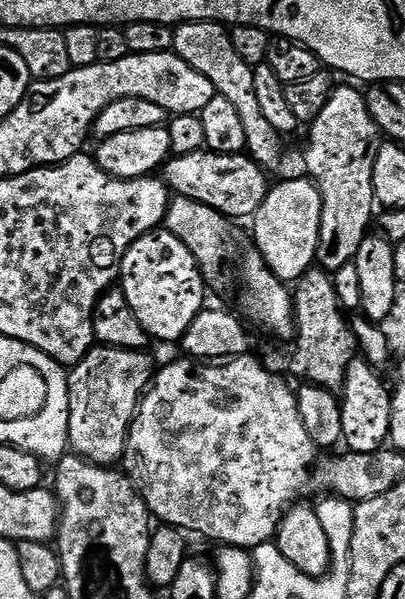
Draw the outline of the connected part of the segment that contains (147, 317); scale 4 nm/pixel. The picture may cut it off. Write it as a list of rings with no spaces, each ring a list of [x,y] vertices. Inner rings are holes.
[[[167,230],[148,232],[130,250],[120,267],[119,283],[130,302],[130,310],[138,314],[138,322],[148,331],[149,337],[160,340],[183,341],[190,322],[205,307],[206,285],[194,254],[174,234]]]

